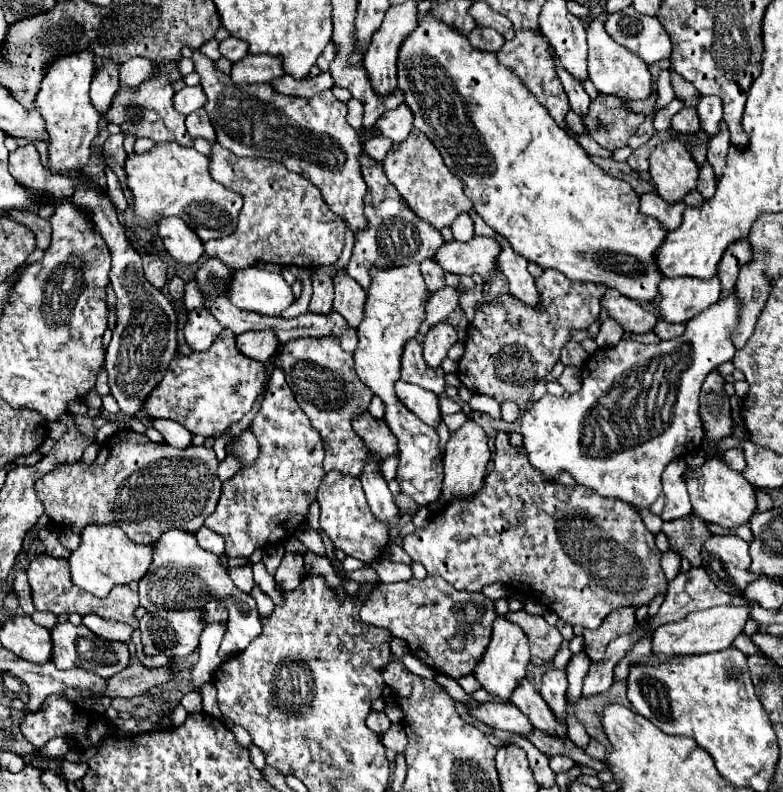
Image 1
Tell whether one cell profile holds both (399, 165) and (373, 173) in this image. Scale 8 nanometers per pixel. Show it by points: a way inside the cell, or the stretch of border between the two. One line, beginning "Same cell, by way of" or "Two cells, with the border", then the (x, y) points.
Two cells, with the border (382, 161), (387, 178), (395, 185), (395, 188), (405, 199), (409, 208), (421, 220), (426, 220), (428, 225), (432, 225), (432, 227), (440, 230)

